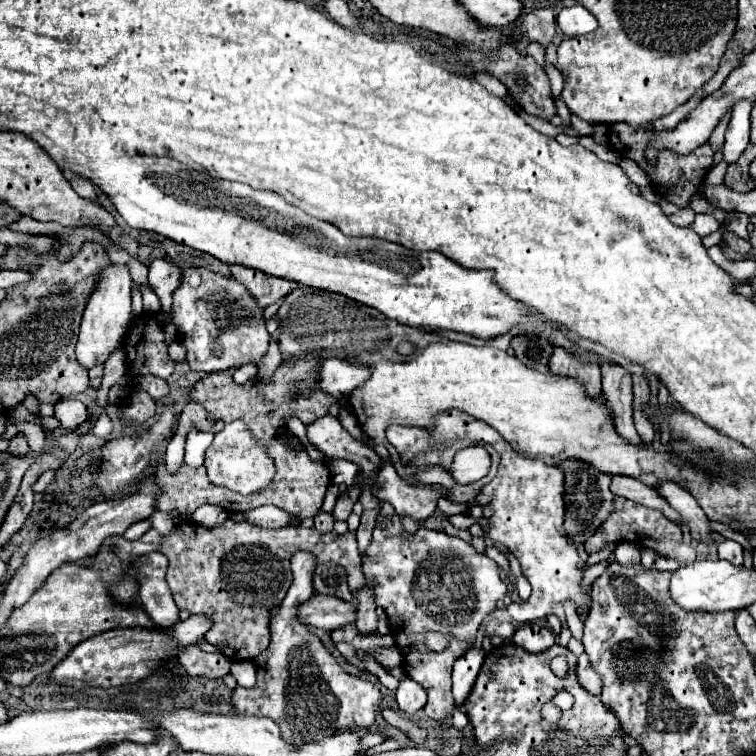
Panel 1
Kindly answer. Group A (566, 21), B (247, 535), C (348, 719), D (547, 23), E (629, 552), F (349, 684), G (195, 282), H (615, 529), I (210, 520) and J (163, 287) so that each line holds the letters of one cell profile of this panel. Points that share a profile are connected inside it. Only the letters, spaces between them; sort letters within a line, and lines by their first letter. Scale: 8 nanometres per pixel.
A
B
C F
D
E
G
H
I
J

